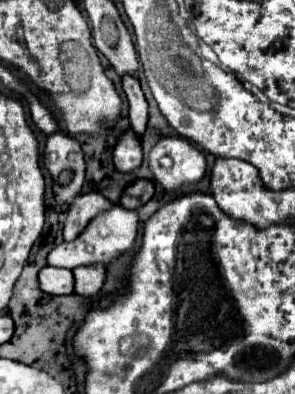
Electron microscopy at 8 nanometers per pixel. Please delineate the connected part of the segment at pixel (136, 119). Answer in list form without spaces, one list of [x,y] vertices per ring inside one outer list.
[[[122,77],[122,85],[124,85],[124,93],[128,97],[130,103],[130,129],[142,137],[148,125],[148,103],[144,99],[144,93],[140,89],[138,79],[134,77]]]

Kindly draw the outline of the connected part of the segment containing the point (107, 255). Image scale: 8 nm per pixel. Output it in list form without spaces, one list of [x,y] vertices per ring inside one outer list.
[[[112,205],[106,215],[98,215],[94,223],[74,241],[74,243],[62,243],[54,247],[48,255],[48,265],[52,267],[64,267],[64,269],[74,269],[78,265],[108,265],[112,259],[126,255],[134,249],[134,241],[138,235],[138,213],[136,211],[126,211],[120,205]]]

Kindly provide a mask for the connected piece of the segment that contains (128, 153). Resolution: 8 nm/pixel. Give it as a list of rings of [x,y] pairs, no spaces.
[[[126,131],[118,139],[112,157],[114,157],[114,167],[120,173],[130,173],[130,171],[138,169],[142,163],[142,147],[140,147],[138,139],[134,139],[134,135],[130,135],[130,131]]]

